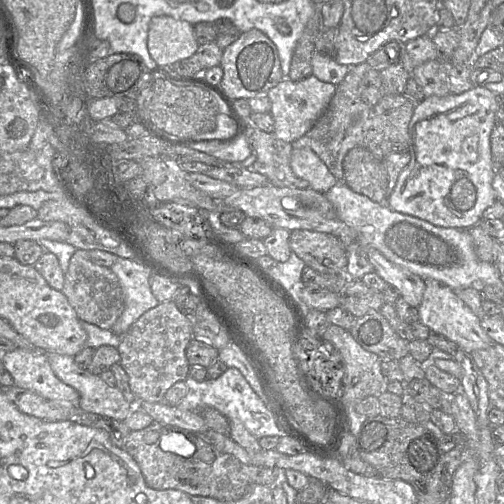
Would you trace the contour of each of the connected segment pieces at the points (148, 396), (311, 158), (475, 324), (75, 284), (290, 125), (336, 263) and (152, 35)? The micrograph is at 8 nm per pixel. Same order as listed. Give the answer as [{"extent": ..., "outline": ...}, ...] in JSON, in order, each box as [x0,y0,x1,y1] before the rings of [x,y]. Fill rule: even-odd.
[{"extent":[117,300,194,402],"outline":[[[171,300],[146,311],[121,337],[117,347],[119,364],[127,373],[130,389],[139,401],[163,402],[172,385],[185,381],[190,367],[186,348],[194,337],[193,323],[193,319],[183,314]]]},{"extent":[290,148,338,193],"outline":[[[310,148],[293,149],[290,157],[290,166],[293,173],[309,183],[309,187],[315,191],[326,193],[338,183],[338,180],[330,173],[327,166]]]},{"extent":[418,279,497,353],"outline":[[[425,279],[424,282],[425,290],[418,306],[419,321],[422,324],[455,342],[459,349],[467,353],[497,344],[482,329],[481,318],[458,297],[456,291],[434,279]]]},{"extent":[61,249,125,330],"outline":[[[77,249],[72,255],[61,291],[80,320],[105,330],[112,329],[125,308],[125,296],[118,277],[109,267],[93,263],[87,250]]]},{"extent":[267,75,336,143],"outline":[[[314,75],[299,81],[292,81],[284,77],[267,93],[271,103],[270,114],[274,121],[272,133],[278,139],[289,143],[302,137],[327,109],[335,90],[336,85],[320,81]]]},{"extent":[289,230,348,275],"outline":[[[293,230],[289,247],[306,266],[322,274],[345,275],[348,255],[342,242],[332,234]]]},{"extent":[147,15,198,67],"outline":[[[167,15],[151,19],[147,48],[157,66],[169,67],[176,61],[189,58],[198,47],[191,23]]]}]

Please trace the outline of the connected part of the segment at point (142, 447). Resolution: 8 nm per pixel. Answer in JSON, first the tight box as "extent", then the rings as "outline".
{"extent":[124,422,252,501],"outline":[[[159,422],[130,431],[124,449],[139,466],[146,484],[156,490],[175,489],[189,496],[236,501],[249,491],[252,484],[242,472],[242,463],[231,454],[218,451],[204,435]]]}

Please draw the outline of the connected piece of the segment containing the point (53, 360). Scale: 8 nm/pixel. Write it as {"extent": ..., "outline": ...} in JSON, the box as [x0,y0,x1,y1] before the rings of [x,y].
{"extent":[45,354,136,421],"outline":[[[45,354],[55,375],[79,393],[78,408],[81,411],[123,421],[134,410],[136,404],[127,401],[116,386],[110,386],[99,375],[80,368],[72,356]]]}

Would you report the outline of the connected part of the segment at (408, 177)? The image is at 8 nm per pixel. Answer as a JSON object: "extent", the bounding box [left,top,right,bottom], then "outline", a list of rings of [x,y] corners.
{"extent":[387,86,499,229],"outline":[[[483,86],[460,94],[426,96],[416,103],[409,124],[410,162],[399,174],[387,200],[394,211],[443,228],[470,229],[482,220],[483,212],[496,202],[492,181],[496,167],[491,153],[491,133],[496,121],[499,96]]]}

